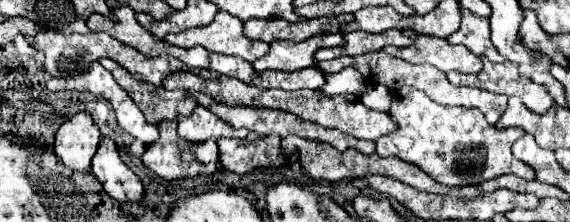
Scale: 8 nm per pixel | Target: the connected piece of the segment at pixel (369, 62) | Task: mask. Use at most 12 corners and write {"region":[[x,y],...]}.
{"region":[[385,51],[321,61],[323,73],[357,67],[369,85],[411,85],[441,105],[477,107],[489,125],[507,95],[455,87],[445,73]]}

